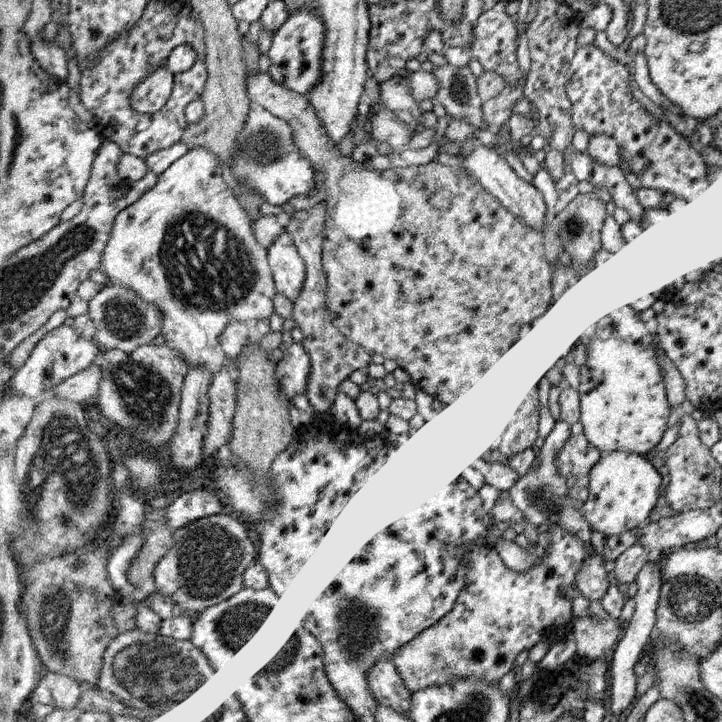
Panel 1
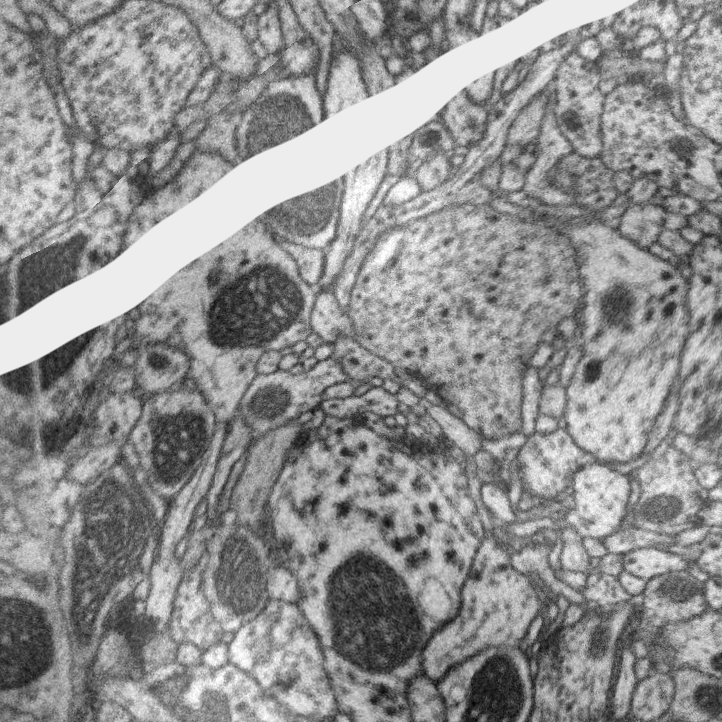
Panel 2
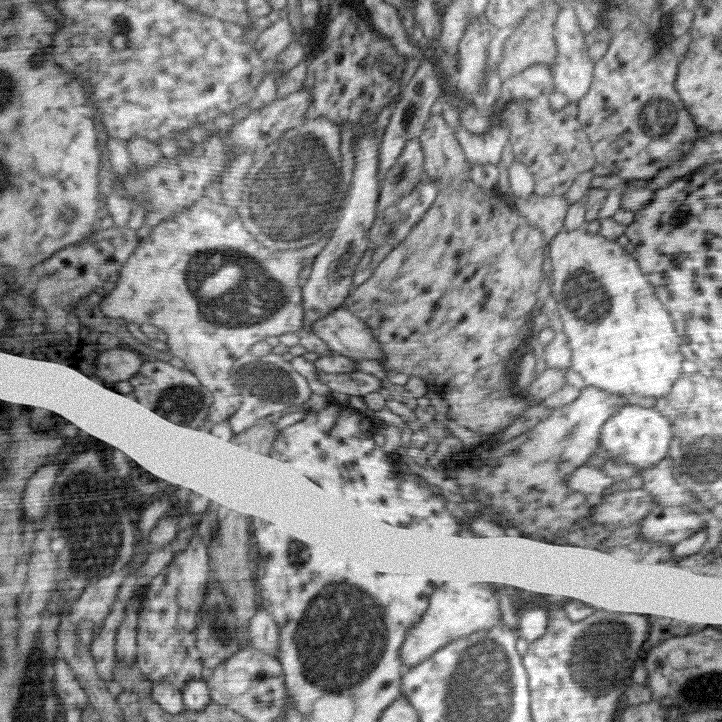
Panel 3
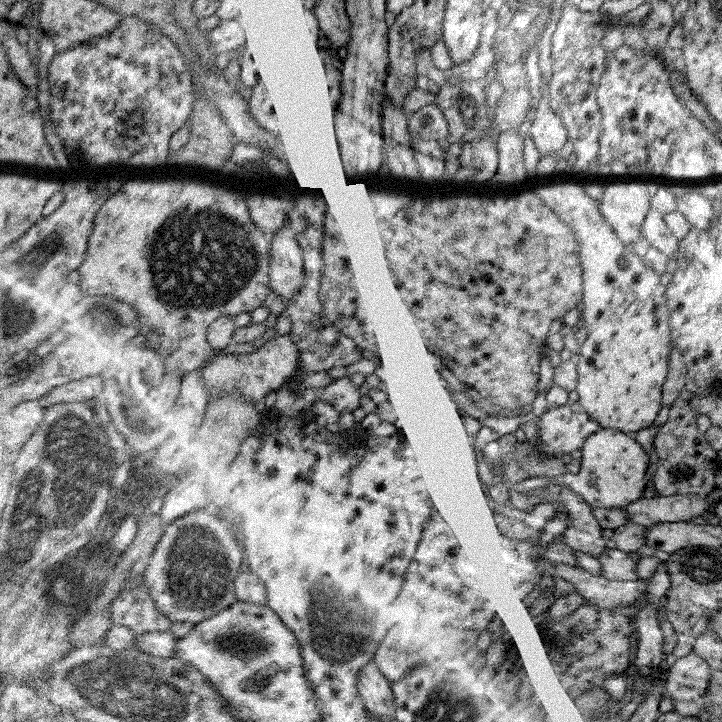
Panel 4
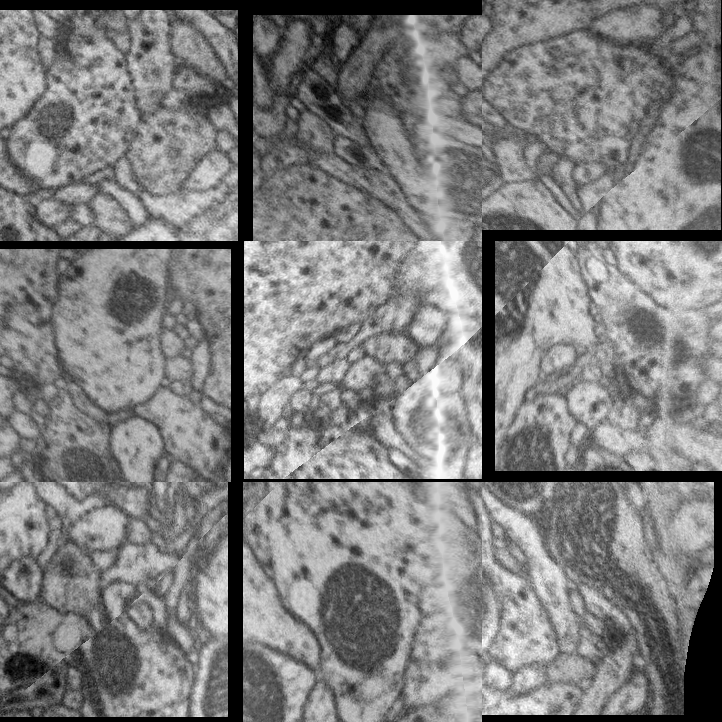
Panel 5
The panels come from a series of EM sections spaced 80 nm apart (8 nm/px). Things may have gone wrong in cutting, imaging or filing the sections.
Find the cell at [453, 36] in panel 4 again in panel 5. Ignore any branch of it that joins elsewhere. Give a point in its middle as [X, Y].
[265, 37]

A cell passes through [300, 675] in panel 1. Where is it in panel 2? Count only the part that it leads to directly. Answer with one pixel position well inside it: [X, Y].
[281, 653]

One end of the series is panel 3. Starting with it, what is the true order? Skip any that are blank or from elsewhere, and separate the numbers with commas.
3, 5, 2, 4, 1

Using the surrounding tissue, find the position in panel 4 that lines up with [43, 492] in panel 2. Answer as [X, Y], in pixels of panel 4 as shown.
[5, 418]

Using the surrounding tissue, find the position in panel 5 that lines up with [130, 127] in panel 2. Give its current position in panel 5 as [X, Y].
[572, 148]

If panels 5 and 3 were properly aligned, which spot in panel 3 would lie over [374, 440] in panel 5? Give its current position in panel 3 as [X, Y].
[320, 409]

